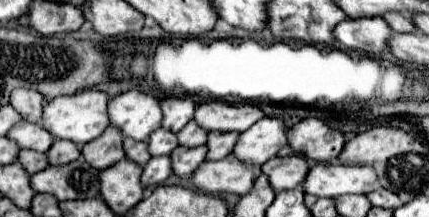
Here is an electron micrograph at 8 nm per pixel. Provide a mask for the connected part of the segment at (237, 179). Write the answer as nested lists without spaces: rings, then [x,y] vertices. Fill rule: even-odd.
[[[233,155],[221,161],[203,161],[199,169],[191,175],[191,183],[203,193],[235,193],[245,195],[255,181],[255,167],[245,165]]]

